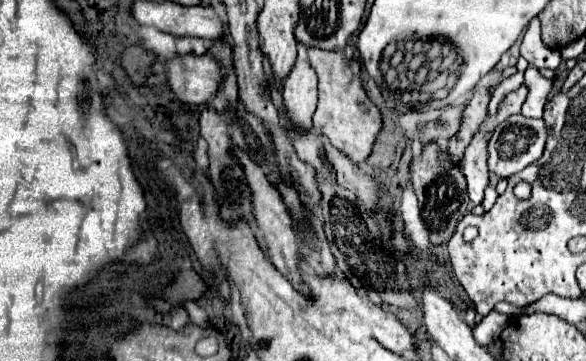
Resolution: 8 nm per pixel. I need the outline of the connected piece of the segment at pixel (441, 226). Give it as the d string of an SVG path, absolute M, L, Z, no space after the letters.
M434 142L424 146L424 152L420 154L420 158L412 160L410 172L414 180L414 192L420 202L420 218L424 220L430 232L430 244L440 246L450 240L458 220L468 212L470 198L466 196L466 180L458 168L450 168L446 160L440 160L438 144Z

